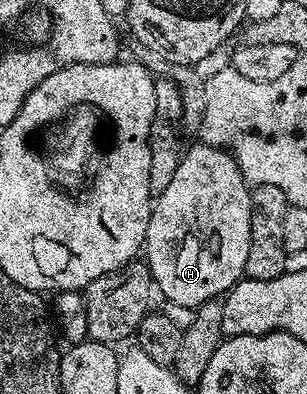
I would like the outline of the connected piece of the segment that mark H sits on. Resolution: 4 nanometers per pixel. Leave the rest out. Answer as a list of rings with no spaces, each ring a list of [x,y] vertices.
[[[203,141],[197,142],[197,147],[192,147],[183,152],[180,157],[178,170],[174,172],[174,178],[171,179],[170,185],[166,185],[166,190],[160,195],[155,196],[152,204],[152,216],[148,222],[146,229],[146,237],[144,238],[143,254],[146,256],[146,262],[150,273],[152,274],[152,282],[155,290],[165,295],[165,300],[174,305],[182,305],[183,307],[198,308],[206,301],[211,299],[219,299],[227,295],[235,283],[239,283],[245,278],[244,270],[246,269],[246,256],[250,254],[250,221],[252,220],[252,193],[248,183],[242,177],[239,165],[230,151],[225,151],[223,147],[211,147],[209,143]]]

